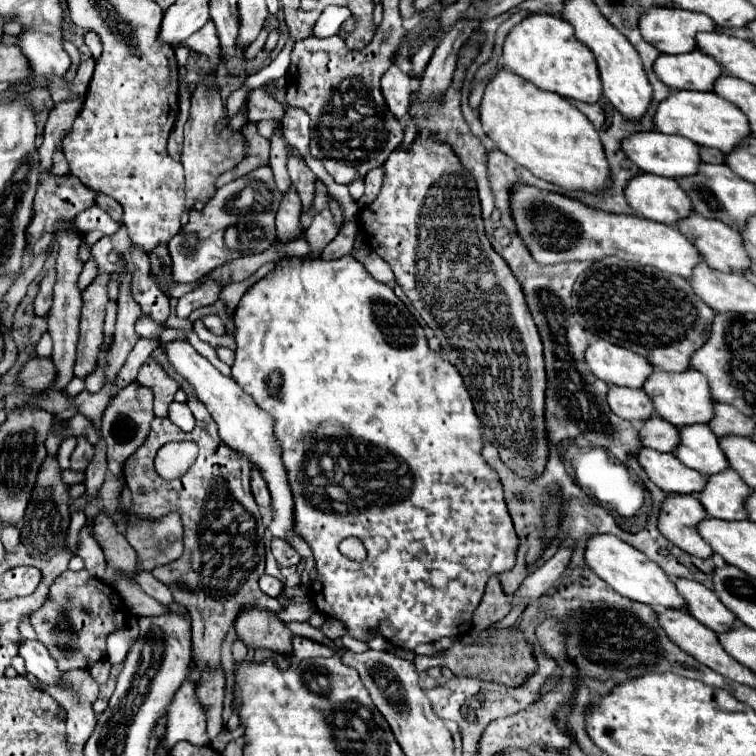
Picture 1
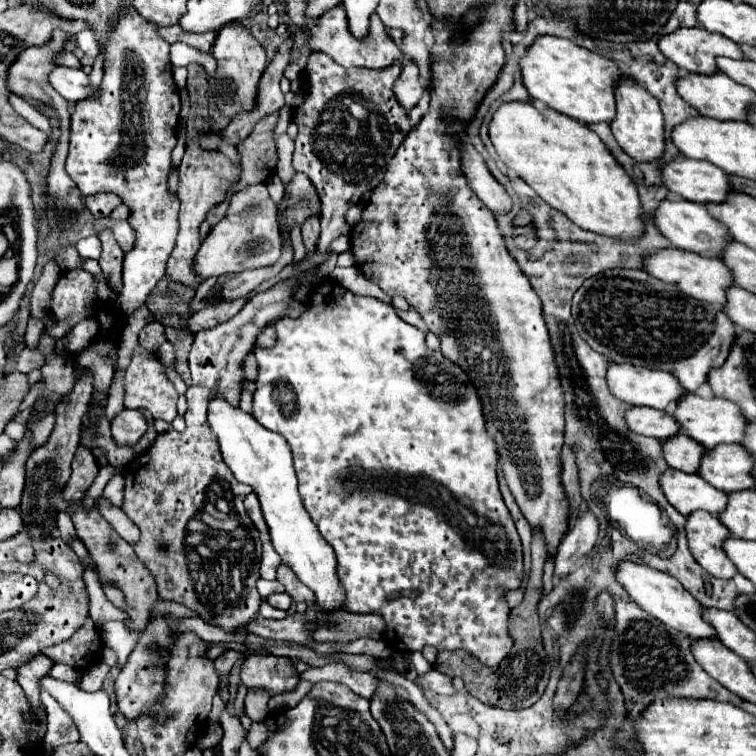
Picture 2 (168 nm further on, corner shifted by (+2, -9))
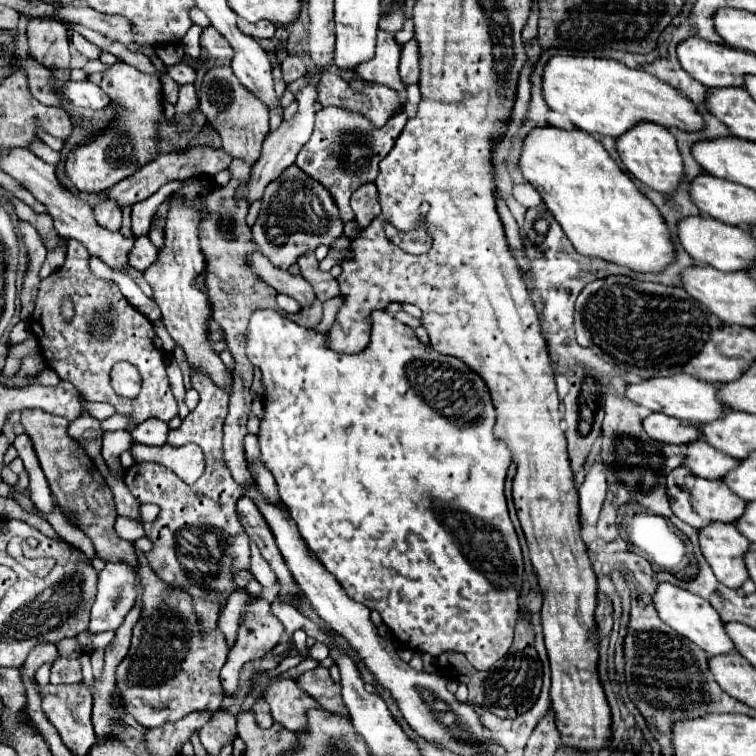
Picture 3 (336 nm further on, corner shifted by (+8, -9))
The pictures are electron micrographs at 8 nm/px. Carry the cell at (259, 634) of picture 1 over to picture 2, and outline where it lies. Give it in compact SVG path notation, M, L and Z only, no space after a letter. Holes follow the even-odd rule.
M249 656L241 668L241 682L247 690L267 690L269 696L293 692L299 684L299 674L289 658Z

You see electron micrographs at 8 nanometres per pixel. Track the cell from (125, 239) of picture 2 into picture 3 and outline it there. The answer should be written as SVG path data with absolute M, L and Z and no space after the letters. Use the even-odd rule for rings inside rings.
M137 236L133 240L133 248L129 252L129 264L137 270L145 270L149 264L153 264L153 258L157 256L157 248L151 244L147 236Z

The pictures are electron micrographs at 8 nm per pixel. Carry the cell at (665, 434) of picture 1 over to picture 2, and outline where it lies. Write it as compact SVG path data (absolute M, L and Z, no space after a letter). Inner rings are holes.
M677 434L675 438L669 438L663 442L663 452L665 460L671 468L687 472L687 474L697 474L699 472L699 458L703 456L703 444L695 442L687 434Z

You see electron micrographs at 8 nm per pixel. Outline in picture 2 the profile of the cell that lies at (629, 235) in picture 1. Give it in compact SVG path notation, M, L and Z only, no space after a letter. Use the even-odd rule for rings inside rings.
M677 248L659 250L657 254L647 256L645 270L663 282L675 284L679 290L683 290L685 294L691 294L693 298L699 298L699 300L705 300L705 302L711 302L717 306L727 304L725 294L731 286L735 286L735 278L731 274L731 270L727 270L727 266L721 258L709 258L709 256L693 254L693 252L683 252Z

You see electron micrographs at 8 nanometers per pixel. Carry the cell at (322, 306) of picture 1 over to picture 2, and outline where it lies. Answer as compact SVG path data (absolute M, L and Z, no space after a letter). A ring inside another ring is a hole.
M323 282L311 294L309 310L299 318L281 318L275 324L277 342L273 348L255 348L253 354L259 362L257 390L253 396L255 420L273 432L285 436L293 452L295 472L299 478L299 492L311 520L319 528L321 536L331 544L339 562L339 580L347 592L347 610L355 614L379 612L387 622L385 640L395 652L421 650L435 646L437 650L465 650L471 652L481 664L497 666L511 650L513 638L509 634L511 608L505 602L509 590L517 590L523 580L523 552L521 540L515 530L513 518L501 498L497 484L499 454L495 442L485 430L483 406L471 378L459 370L457 364L447 360L441 352L433 352L425 346L425 332L403 322L391 304L383 304L375 298L357 296L343 286Z

